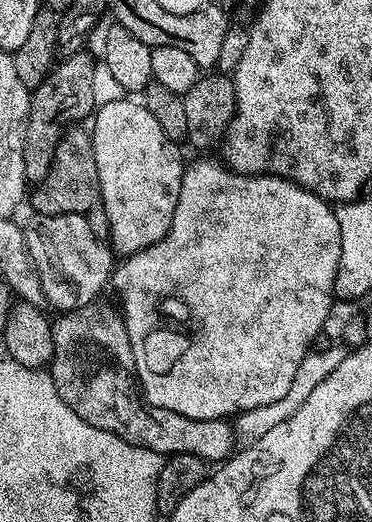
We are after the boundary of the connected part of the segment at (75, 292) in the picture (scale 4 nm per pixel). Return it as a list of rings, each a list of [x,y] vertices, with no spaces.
[[[61,214],[60,216],[31,217],[30,226],[25,227],[26,243],[30,258],[34,261],[36,272],[42,281],[42,287],[46,293],[46,302],[54,305],[58,312],[69,312],[79,310],[91,305],[94,298],[102,289],[107,289],[112,275],[116,269],[116,254],[105,241],[98,239],[96,231],[90,227],[90,218],[84,214]]]

